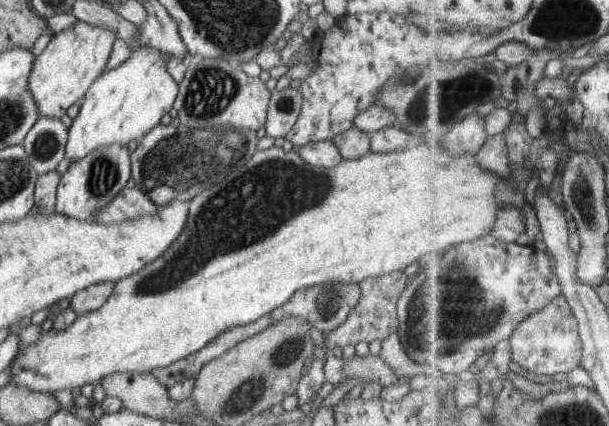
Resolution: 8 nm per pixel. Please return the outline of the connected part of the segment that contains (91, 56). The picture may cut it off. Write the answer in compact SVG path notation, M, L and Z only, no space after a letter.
M77 21L69 29L52 33L51 42L35 57L28 80L39 116L64 119L68 108L81 101L94 80L104 73L116 39L115 29L85 21Z

